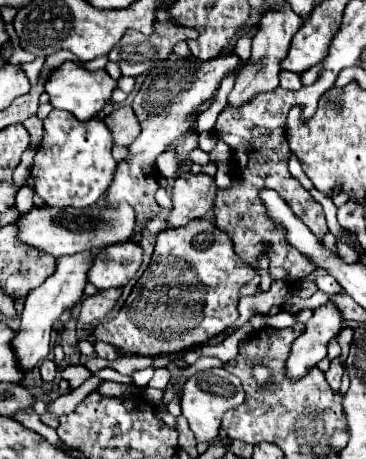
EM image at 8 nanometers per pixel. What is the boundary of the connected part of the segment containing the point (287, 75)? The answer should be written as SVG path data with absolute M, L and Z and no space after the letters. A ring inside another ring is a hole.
M280 71L280 87L290 87L290 89L300 89L302 87L302 79L298 73L290 73L290 71Z

